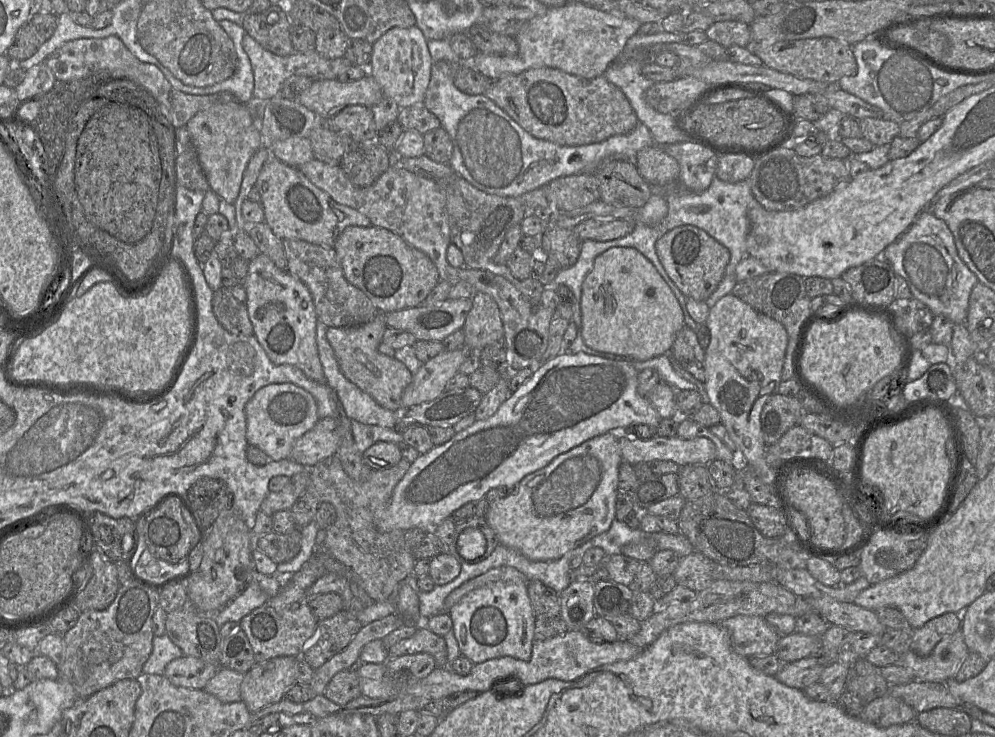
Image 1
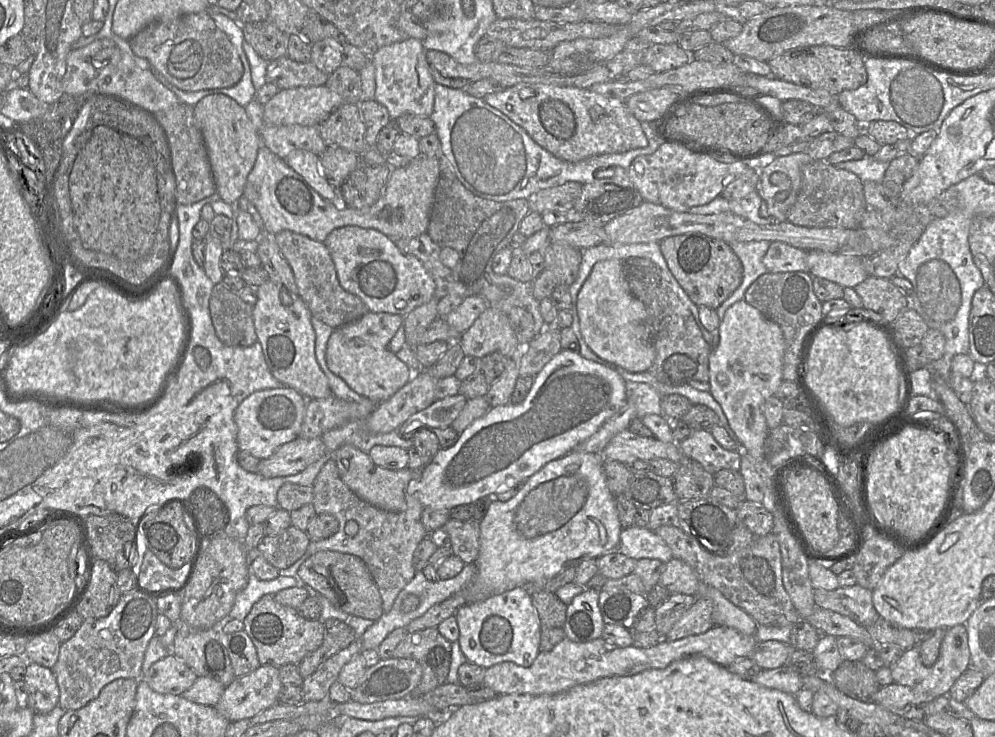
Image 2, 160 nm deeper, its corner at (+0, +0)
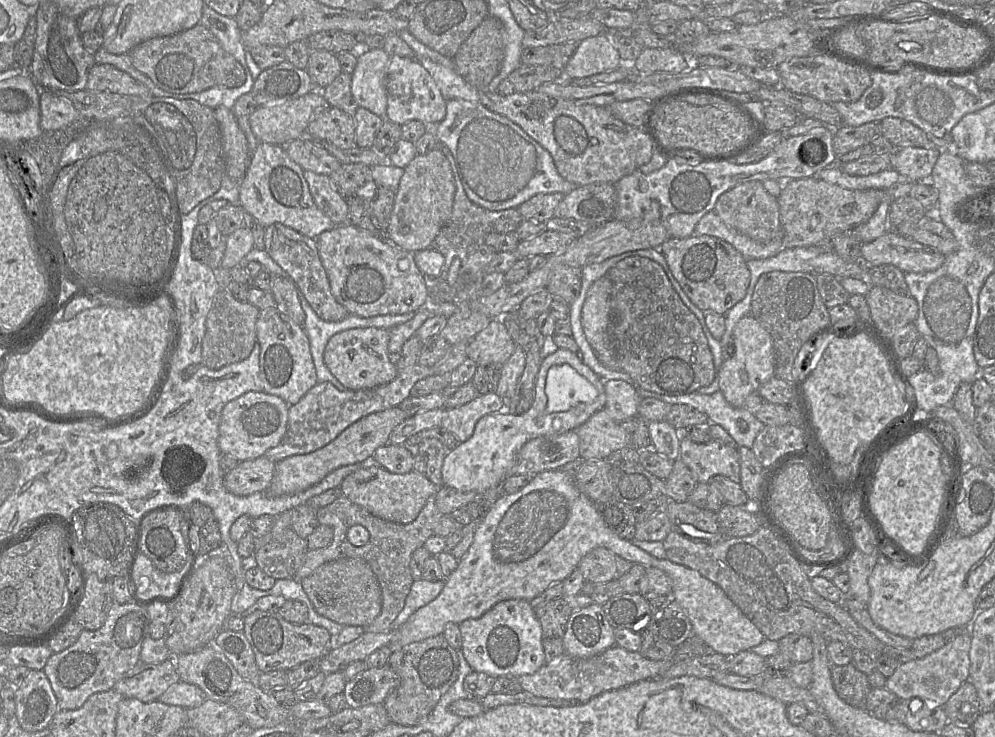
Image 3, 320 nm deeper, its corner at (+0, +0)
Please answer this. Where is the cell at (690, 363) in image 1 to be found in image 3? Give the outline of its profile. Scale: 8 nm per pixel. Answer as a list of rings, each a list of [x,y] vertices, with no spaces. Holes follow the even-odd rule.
[[[631,256],[619,261],[614,267],[610,268],[606,272],[605,276],[612,284],[610,298],[611,338],[614,343],[617,362],[621,372],[627,373],[642,389],[663,395],[680,396],[693,393],[702,387],[709,386],[716,378],[716,368],[714,366],[713,355],[709,347],[708,340],[703,332],[699,320],[682,302],[662,266],[646,257]]]

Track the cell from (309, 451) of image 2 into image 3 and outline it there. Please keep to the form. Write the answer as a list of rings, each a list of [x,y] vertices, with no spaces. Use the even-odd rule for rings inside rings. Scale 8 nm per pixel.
[[[265,456],[241,461],[224,474],[224,487],[238,496],[266,492],[274,476],[275,464]]]

